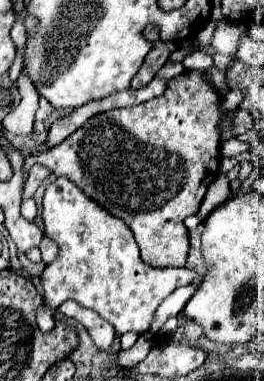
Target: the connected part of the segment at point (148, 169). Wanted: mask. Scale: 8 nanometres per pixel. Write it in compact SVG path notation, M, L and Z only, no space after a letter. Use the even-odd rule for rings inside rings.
M187 70L181 76L169 80L167 90L143 104L131 108L117 108L95 114L87 124L67 136L59 146L45 150L37 156L30 156L23 167L25 181L30 168L39 162L51 170L51 174L69 178L79 190L83 190L91 200L103 206L109 214L121 218L133 232L141 260L151 266L185 266L189 252L189 238L183 220L197 214L207 186L219 174L221 158L221 120L225 112L221 110L221 94L207 82L205 72Z

